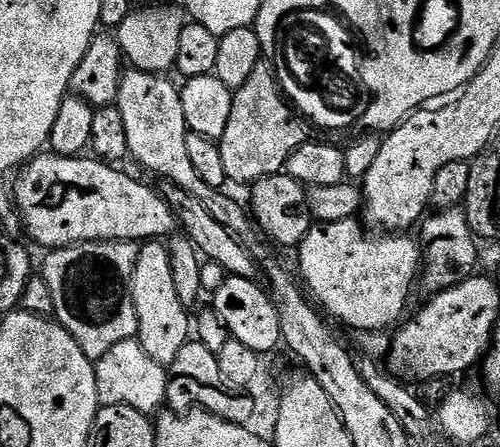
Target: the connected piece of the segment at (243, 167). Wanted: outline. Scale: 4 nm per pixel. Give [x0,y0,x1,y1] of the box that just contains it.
[218,61,306,184]

